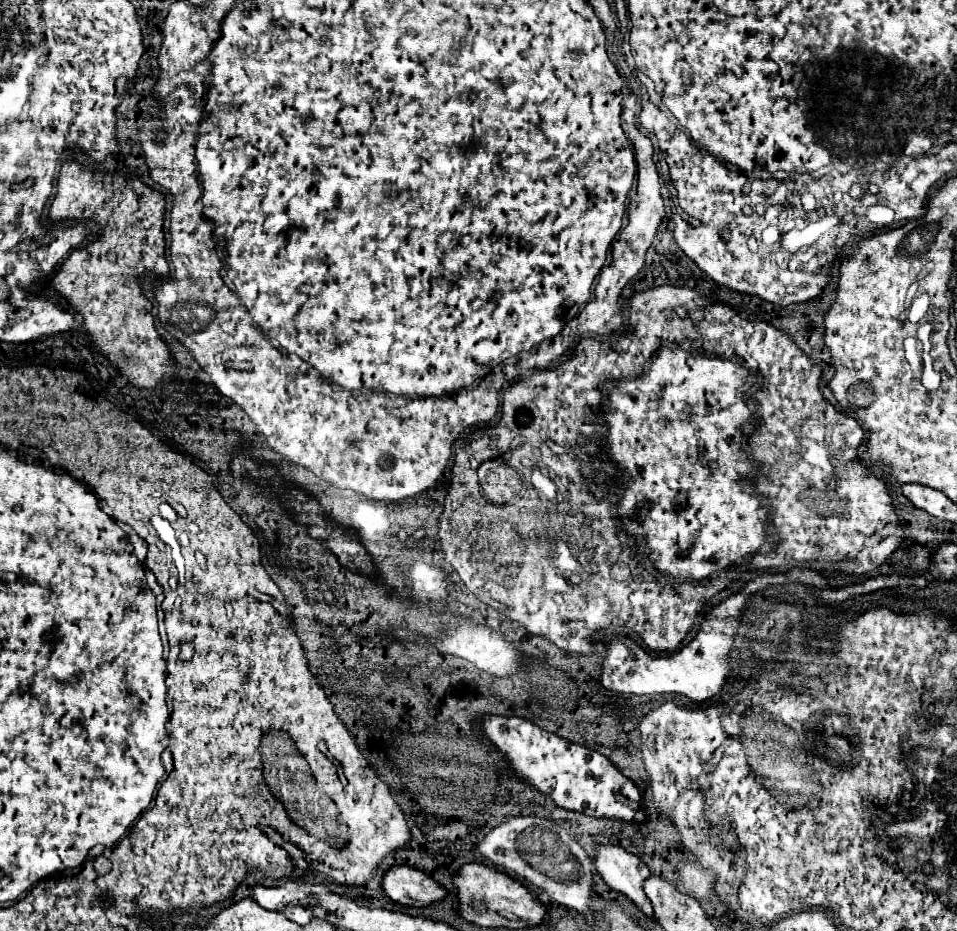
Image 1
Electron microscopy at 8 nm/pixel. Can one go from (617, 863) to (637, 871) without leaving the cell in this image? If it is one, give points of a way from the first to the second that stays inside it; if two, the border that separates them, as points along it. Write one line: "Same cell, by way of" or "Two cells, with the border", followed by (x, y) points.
Same cell, by way of (629, 863)

